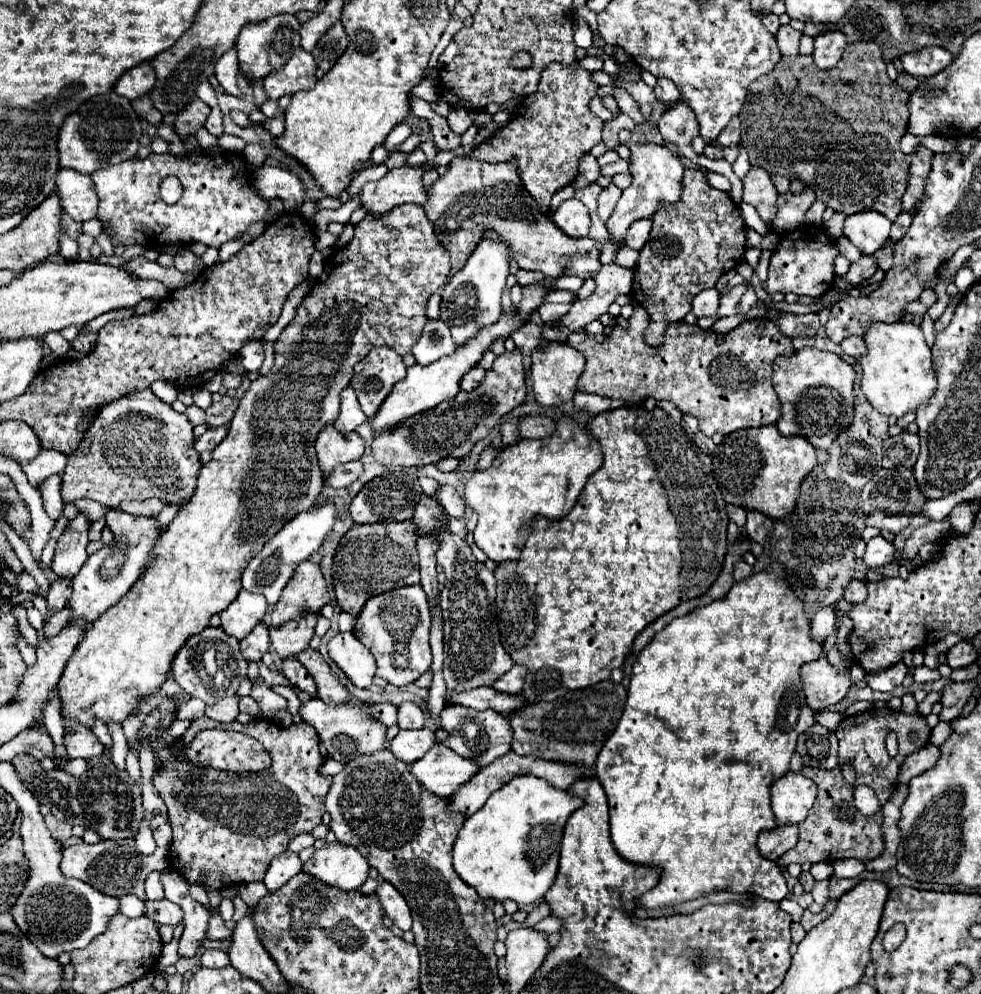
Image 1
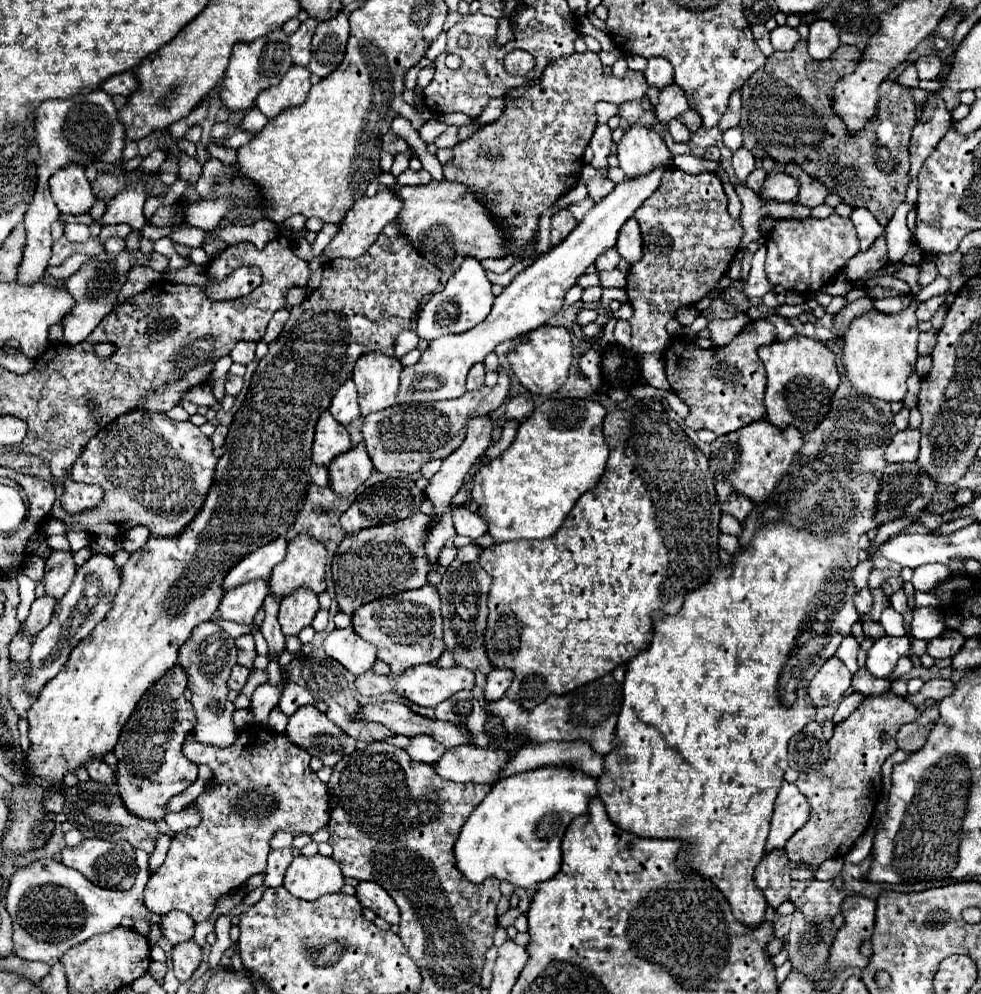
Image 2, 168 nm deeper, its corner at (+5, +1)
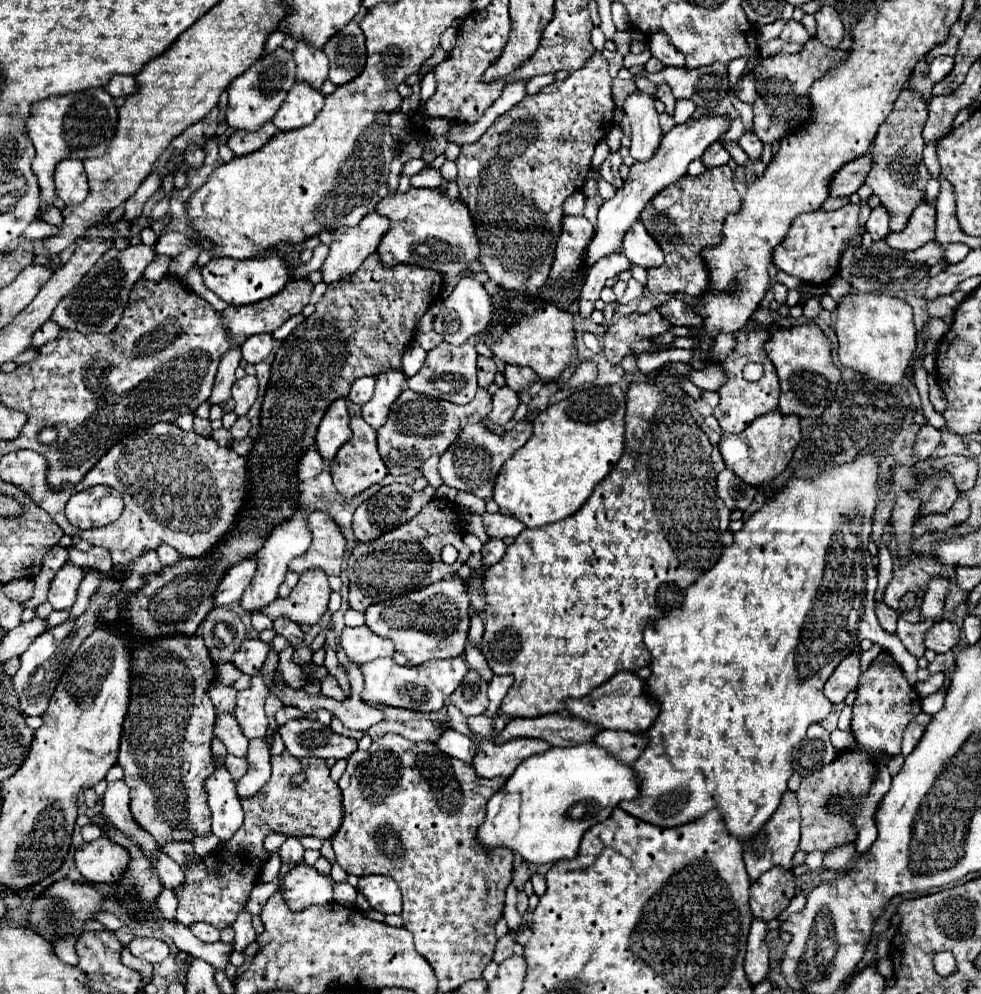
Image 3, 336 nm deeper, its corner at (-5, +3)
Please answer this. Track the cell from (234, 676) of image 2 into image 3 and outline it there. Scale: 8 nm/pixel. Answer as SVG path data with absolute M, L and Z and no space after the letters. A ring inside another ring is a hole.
M224 664L224 666L218 666L216 668L216 678L220 680L220 682L224 682L224 684L234 684L238 678L240 678L242 674L240 674L240 670L236 672L236 666L234 664Z

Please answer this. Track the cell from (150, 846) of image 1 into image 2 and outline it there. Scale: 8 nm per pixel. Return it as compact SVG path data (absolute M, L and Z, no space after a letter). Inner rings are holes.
M136 850L138 874L134 886L128 892L106 890L94 886L74 868L68 868L56 860L40 860L26 868L20 868L6 894L6 910L12 916L12 942L16 956L24 960L40 960L46 964L56 964L66 950L94 934L106 934L118 926L122 918L144 920L146 924L162 926L162 918L144 906L144 886L148 882L148 854Z

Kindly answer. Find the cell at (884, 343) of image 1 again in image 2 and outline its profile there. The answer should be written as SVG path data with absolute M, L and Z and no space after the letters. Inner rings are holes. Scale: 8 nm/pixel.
M918 300L910 302L908 308L904 308L898 314L882 314L878 310L870 310L864 316L858 316L856 320L850 322L848 330L844 332L842 340L844 340L844 350L842 350L842 364L846 368L846 378L852 382L852 386L862 392L868 394L872 398L880 398L880 400L888 400L888 402L902 402L906 396L906 378L910 376L910 372L916 366L916 344L918 344L918 320L916 320L916 308L918 308Z

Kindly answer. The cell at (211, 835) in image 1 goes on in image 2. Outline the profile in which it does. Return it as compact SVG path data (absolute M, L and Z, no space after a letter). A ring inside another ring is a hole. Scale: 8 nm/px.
M264 728L242 730L236 744L232 748L220 748L220 754L214 754L214 776L216 786L212 792L198 796L196 808L202 814L202 822L192 828L180 832L166 854L164 864L150 876L144 902L148 910L164 916L172 910L182 910L194 918L194 922L208 920L216 910L216 900L240 888L250 876L266 872L266 856L270 852L268 840L276 830L298 834L314 834L324 828L330 820L330 804L328 804L328 788L310 768L310 756L302 748L296 748L284 734L266 732Z

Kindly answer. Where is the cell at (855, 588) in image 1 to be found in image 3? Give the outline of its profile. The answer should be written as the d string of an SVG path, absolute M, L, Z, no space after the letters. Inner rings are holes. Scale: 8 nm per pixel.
M876 600L876 616L878 616L878 622L880 622L880 626L884 628L884 630L888 630L888 632L896 632L896 620L898 620L898 614L890 608L890 606L886 606L886 602L882 602L882 600Z

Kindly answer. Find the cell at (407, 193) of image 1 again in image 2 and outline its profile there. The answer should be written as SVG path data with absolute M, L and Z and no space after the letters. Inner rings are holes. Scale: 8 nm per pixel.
M388 188L378 192L374 198L360 198L348 210L348 216L344 218L344 224L340 224L338 234L330 240L322 258L324 260L334 260L334 258L350 258L352 260L352 258L362 256L370 248L370 244L378 238L382 228L396 220L398 210L400 210L400 200L396 200L396 196L392 196L392 192L388 192Z

